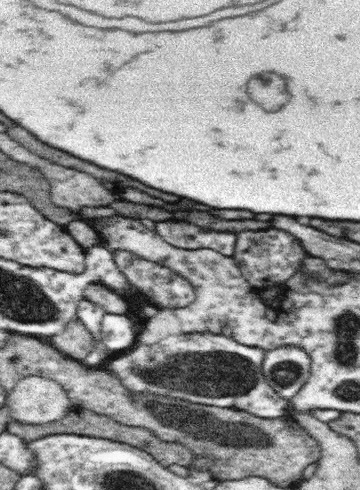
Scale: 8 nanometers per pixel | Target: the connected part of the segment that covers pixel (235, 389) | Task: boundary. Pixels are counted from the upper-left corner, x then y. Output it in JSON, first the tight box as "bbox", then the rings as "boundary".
{"bbox":[101,333,291,419],"boundary":[[[197,333],[167,337],[155,345],[135,345],[133,349],[115,355],[101,369],[115,375],[133,397],[145,393],[173,397],[207,407],[223,407],[247,411],[259,419],[277,419],[289,415],[291,403],[283,399],[263,375],[265,349],[247,347],[229,337],[229,333]]]}

